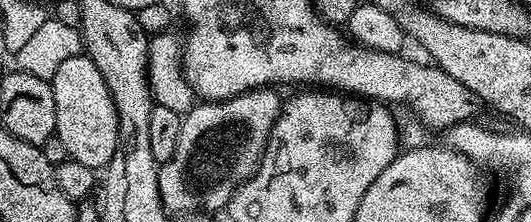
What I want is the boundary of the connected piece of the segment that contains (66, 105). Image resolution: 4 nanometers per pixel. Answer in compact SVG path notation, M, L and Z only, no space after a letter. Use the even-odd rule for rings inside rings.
M80 54L65 58L65 62L57 66L57 74L49 83L53 90L53 102L57 102L55 135L61 138L61 142L65 142L68 157L96 170L105 169L119 148L119 128L118 112L109 94L109 86L105 86L105 78L101 78L101 70L97 70L90 56Z

